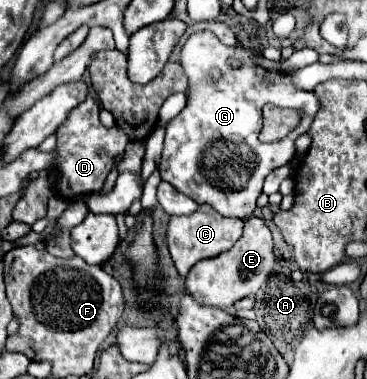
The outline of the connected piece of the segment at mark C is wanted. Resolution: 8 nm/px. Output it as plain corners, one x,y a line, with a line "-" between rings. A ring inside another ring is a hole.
201,204
197,212
189,216
171,216
167,226
167,244
169,244
169,252
179,276
185,278
199,260
213,258
229,250
241,238
241,230
243,230
243,220
225,218
217,214
217,210
213,210
209,204

